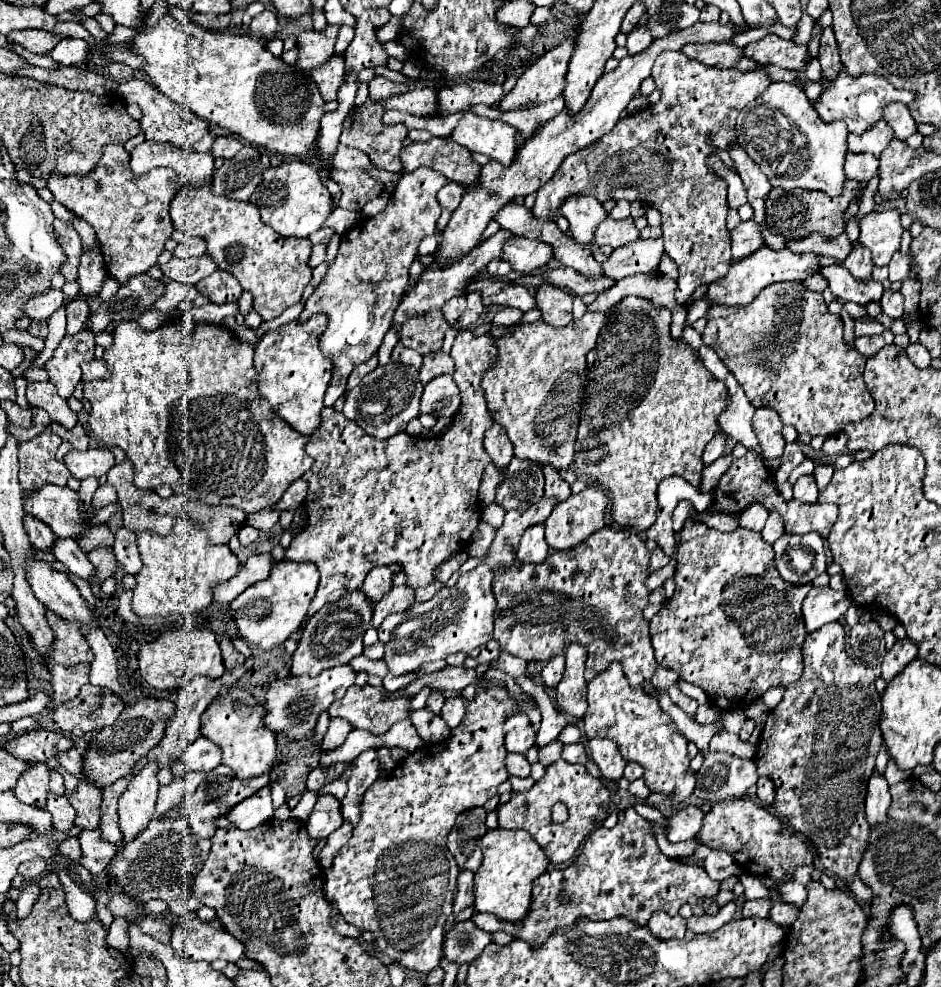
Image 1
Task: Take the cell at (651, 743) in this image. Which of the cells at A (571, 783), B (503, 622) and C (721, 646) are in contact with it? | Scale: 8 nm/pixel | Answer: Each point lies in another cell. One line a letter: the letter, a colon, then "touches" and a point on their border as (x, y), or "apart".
A: apart
B: touches (623, 672)
C: apart

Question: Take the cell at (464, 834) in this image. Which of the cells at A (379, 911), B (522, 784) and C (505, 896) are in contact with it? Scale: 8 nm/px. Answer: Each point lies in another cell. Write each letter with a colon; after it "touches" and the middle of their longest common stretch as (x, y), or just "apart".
A: touches (450, 832)
B: apart
C: touches (481, 851)

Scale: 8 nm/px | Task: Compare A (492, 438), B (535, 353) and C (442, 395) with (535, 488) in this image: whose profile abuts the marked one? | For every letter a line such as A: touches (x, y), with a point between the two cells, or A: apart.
A: touches (507, 464)
B: touches (530, 459)
C: apart

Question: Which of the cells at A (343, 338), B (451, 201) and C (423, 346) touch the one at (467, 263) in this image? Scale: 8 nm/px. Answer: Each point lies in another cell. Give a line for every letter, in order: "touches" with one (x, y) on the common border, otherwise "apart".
A: touches (395, 311)
B: apart
C: touches (415, 315)

